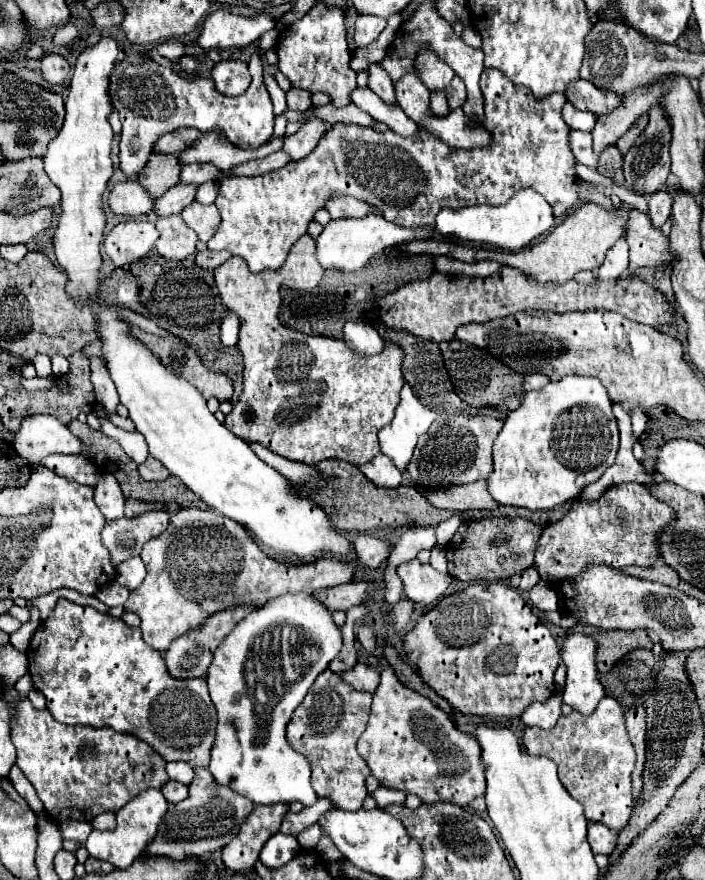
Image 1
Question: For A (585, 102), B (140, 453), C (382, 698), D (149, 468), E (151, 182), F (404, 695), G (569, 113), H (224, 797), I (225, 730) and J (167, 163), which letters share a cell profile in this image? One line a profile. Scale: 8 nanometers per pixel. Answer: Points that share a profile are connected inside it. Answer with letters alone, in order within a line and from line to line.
A
B
C F
D
E J
G
H
I

